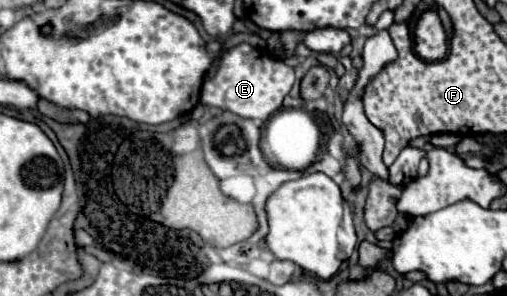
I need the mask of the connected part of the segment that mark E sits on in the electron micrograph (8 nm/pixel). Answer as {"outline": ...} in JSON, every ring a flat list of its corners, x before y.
{"outline":[[241,43,221,55,215,77,203,83,201,103,207,107,227,109,239,117,267,121,283,105,283,99,291,91,293,83,293,67,285,65,285,61,269,55,267,51,259,51,249,43]]}

